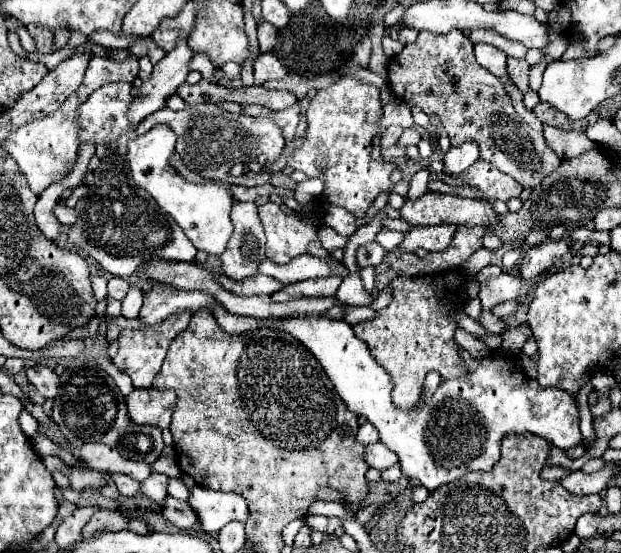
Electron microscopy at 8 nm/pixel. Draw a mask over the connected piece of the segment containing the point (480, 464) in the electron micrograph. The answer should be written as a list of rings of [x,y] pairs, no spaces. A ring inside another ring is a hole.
[[[313,314],[307,318],[285,318],[279,324],[279,330],[299,338],[299,342],[303,342],[311,350],[311,354],[315,354],[315,358],[331,378],[337,394],[343,398],[343,402],[347,402],[347,408],[357,416],[365,416],[379,430],[379,440],[399,456],[399,466],[403,476],[417,478],[431,492],[437,486],[453,482],[455,478],[461,478],[467,472],[491,470],[499,462],[501,440],[507,434],[531,432],[549,440],[551,446],[557,446],[561,450],[569,450],[583,442],[583,438],[578,437],[579,424],[575,424],[578,410],[569,392],[561,388],[541,388],[537,380],[527,378],[515,362],[509,364],[509,356],[503,356],[499,352],[495,354],[491,352],[489,356],[485,356],[479,362],[479,366],[473,372],[469,372],[465,378],[443,380],[435,390],[435,394],[425,404],[421,404],[419,400],[415,408],[401,410],[395,408],[391,400],[391,390],[393,390],[391,376],[371,356],[367,344],[353,334],[353,328],[347,322],[329,320],[323,314]]]

